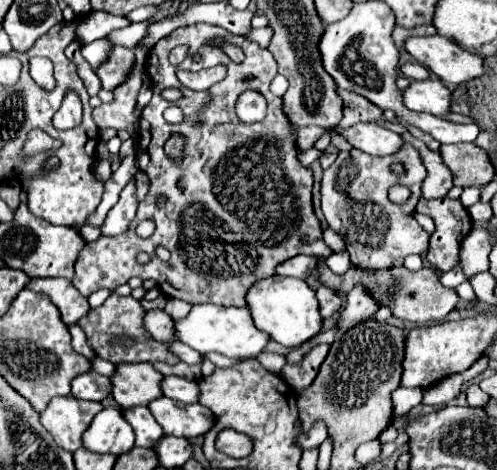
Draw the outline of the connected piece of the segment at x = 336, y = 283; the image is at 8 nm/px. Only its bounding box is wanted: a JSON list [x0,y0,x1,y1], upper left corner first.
[318,266,460,324]

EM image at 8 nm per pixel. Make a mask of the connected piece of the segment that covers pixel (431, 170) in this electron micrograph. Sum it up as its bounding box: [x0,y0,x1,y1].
[402,132,452,200]

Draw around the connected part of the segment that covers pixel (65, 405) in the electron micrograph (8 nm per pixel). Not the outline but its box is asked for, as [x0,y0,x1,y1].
[40,396,104,452]

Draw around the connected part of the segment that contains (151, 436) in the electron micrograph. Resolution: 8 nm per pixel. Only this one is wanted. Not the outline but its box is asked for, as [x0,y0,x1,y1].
[124,406,164,448]

